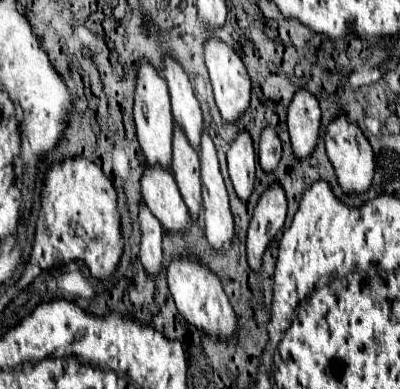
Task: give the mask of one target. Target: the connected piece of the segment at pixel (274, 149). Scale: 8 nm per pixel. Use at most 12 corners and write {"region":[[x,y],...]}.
{"region":[[264,127],[258,143],[258,163],[274,173],[282,143],[272,127]]}

